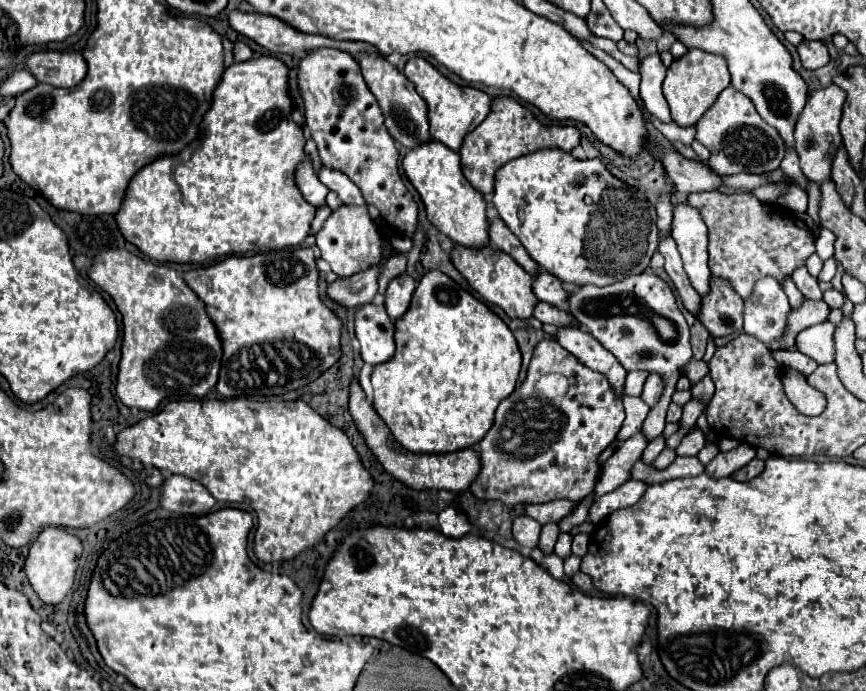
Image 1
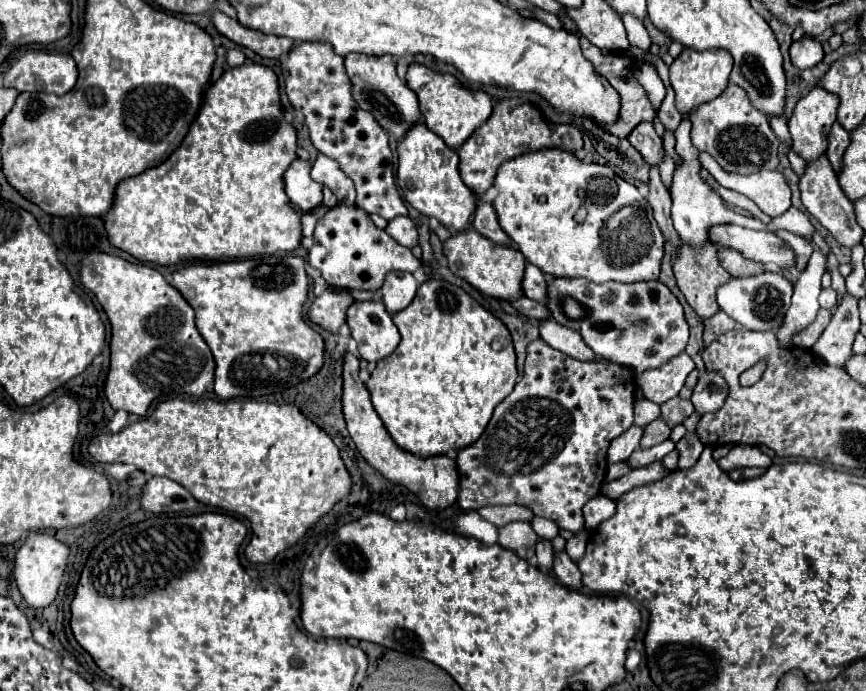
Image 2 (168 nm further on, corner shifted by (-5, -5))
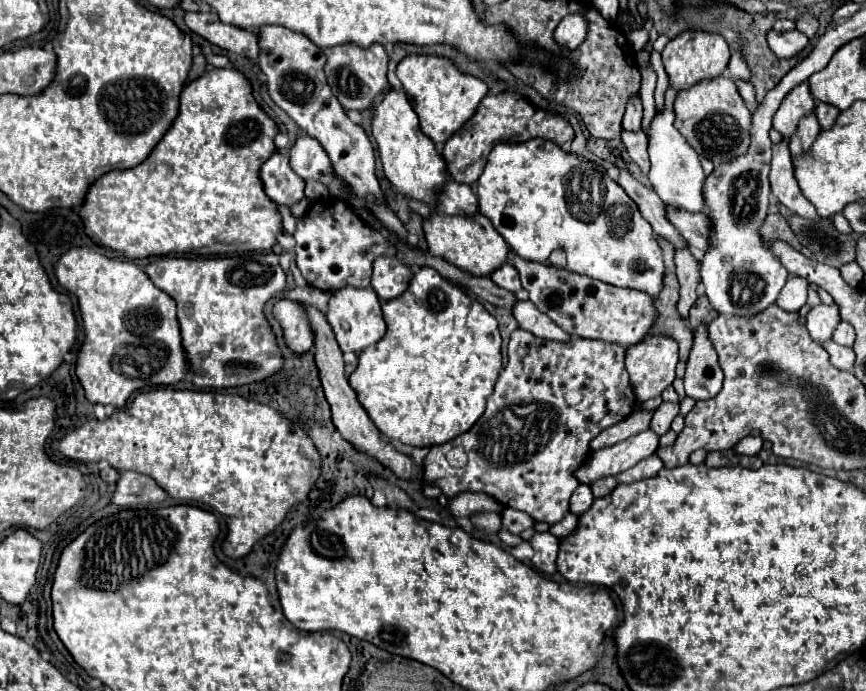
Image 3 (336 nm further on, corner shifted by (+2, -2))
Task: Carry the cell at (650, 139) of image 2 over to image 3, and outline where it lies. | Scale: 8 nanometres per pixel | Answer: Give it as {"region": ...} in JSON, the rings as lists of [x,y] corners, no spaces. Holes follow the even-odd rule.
{"region":[[[637,94],[637,96],[629,98],[629,102],[627,102],[627,110],[623,116],[623,128],[641,130],[641,118],[643,118],[643,106],[641,106],[641,98]]]}

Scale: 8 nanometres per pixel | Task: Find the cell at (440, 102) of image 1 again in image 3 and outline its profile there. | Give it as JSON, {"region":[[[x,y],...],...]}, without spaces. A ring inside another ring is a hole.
{"region":[[[411,54],[399,62],[397,76],[403,82],[403,88],[407,92],[407,98],[413,110],[419,116],[419,126],[423,134],[431,138],[439,150],[445,144],[445,140],[453,136],[473,116],[473,110],[479,106],[481,98],[487,94],[485,82],[481,82],[471,74],[461,72],[445,56]]]}

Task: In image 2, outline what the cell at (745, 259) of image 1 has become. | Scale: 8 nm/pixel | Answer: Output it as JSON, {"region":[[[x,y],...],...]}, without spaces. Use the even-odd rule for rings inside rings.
{"region":[[[714,243],[716,251],[718,251],[718,261],[720,265],[732,275],[732,277],[754,277],[758,273],[766,273],[766,265],[764,263],[758,263],[758,261],[752,261],[752,259],[746,259],[740,251],[732,249],[732,247],[726,247],[726,245],[720,245],[720,243]]]}

